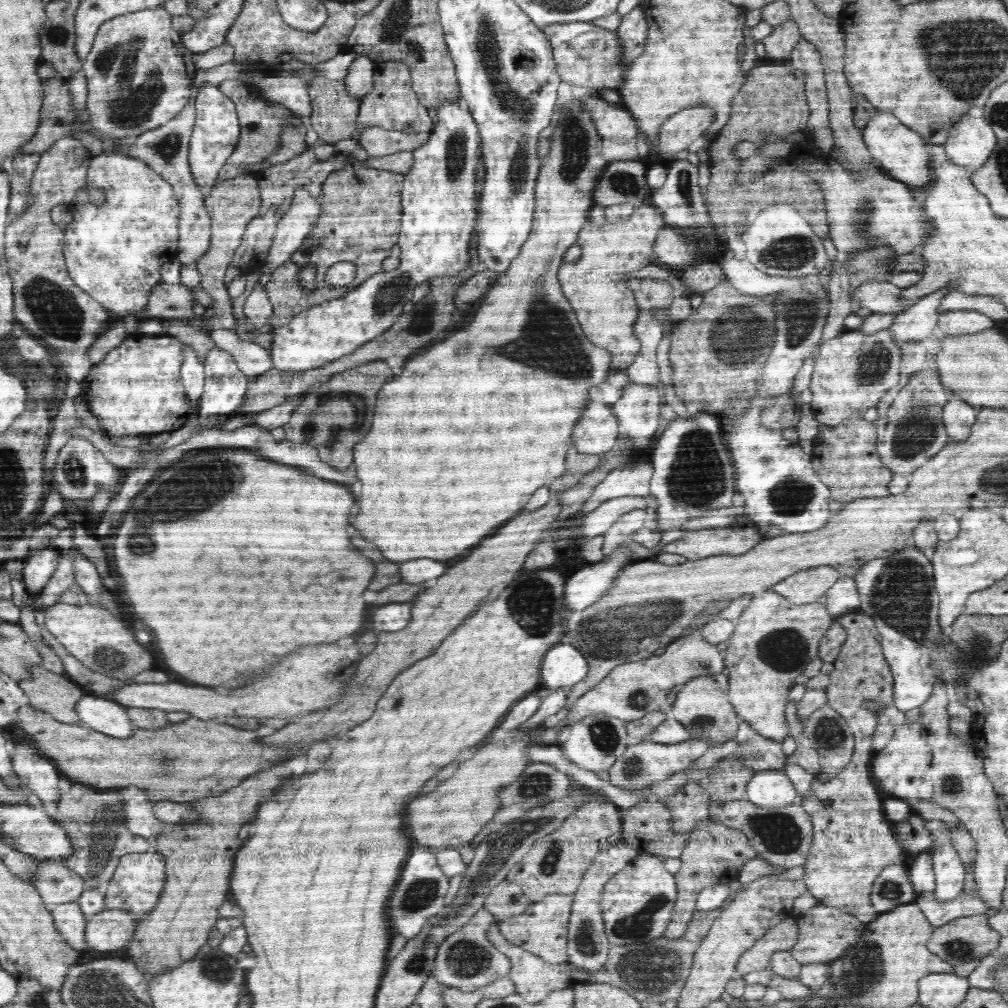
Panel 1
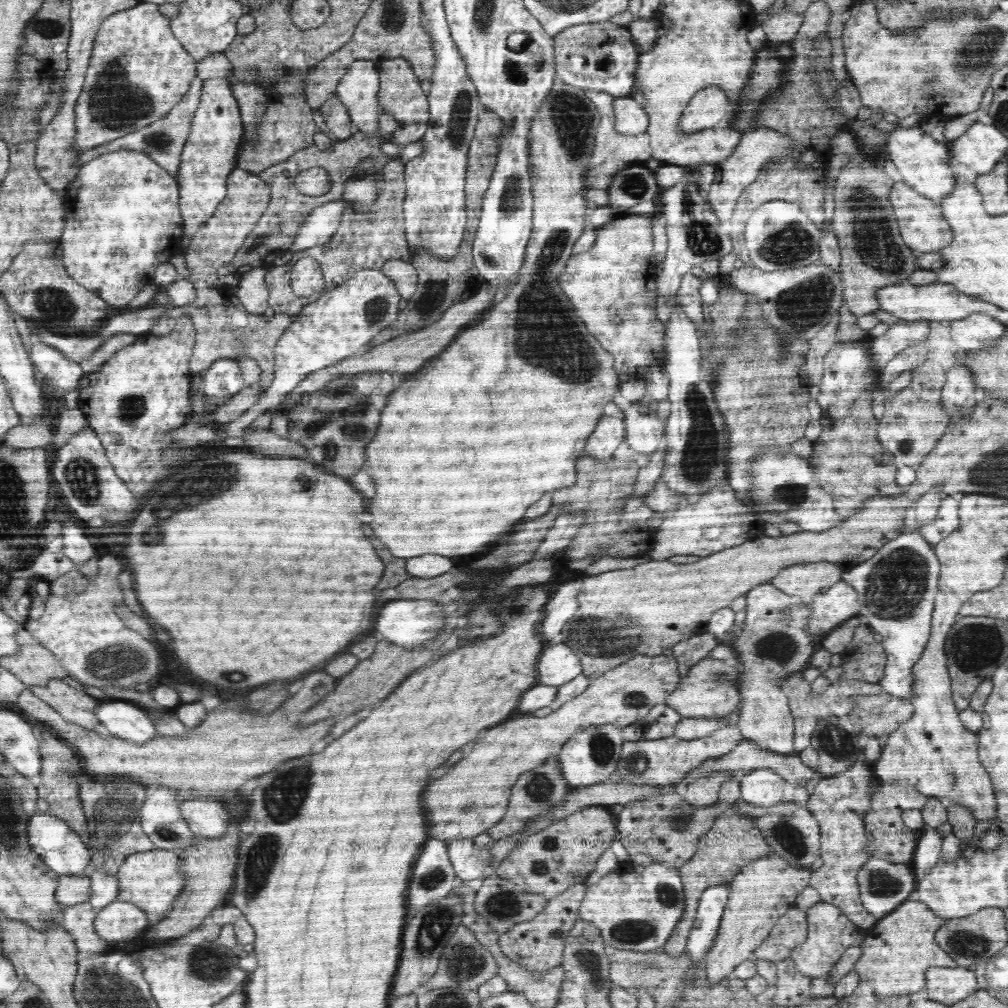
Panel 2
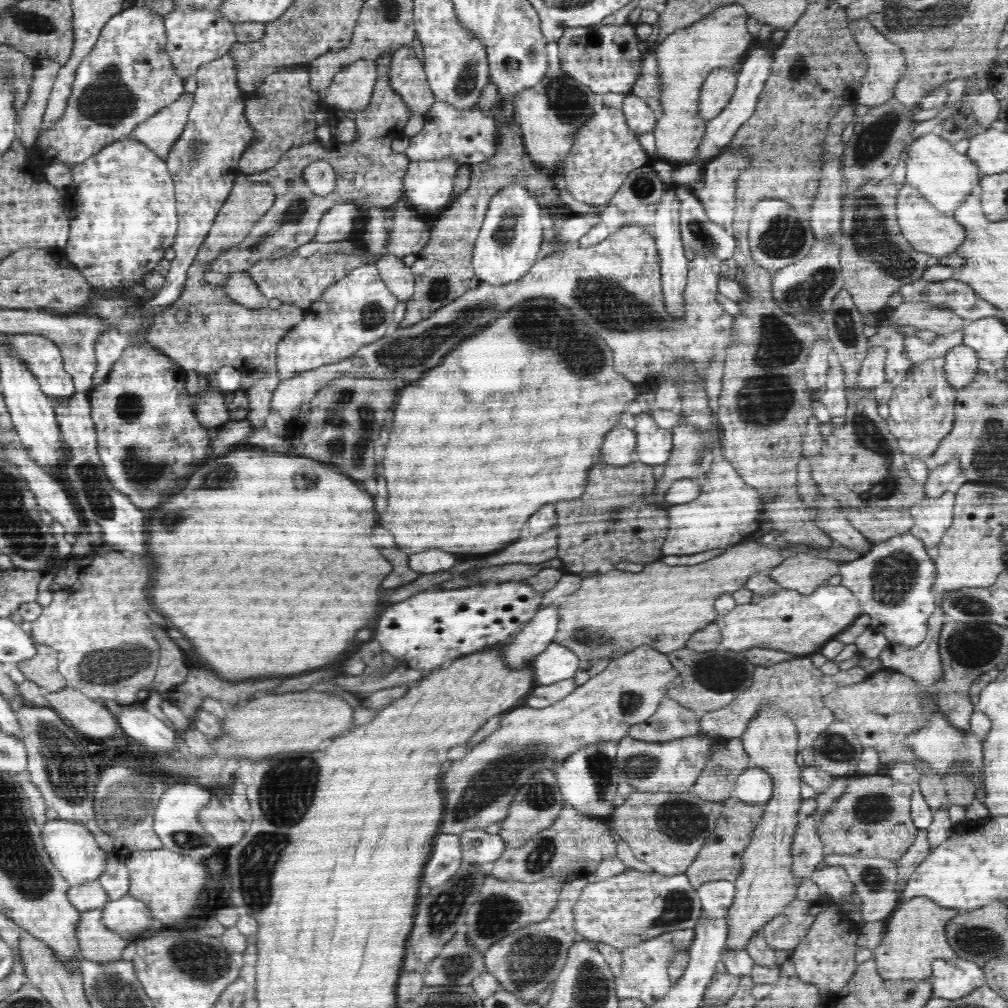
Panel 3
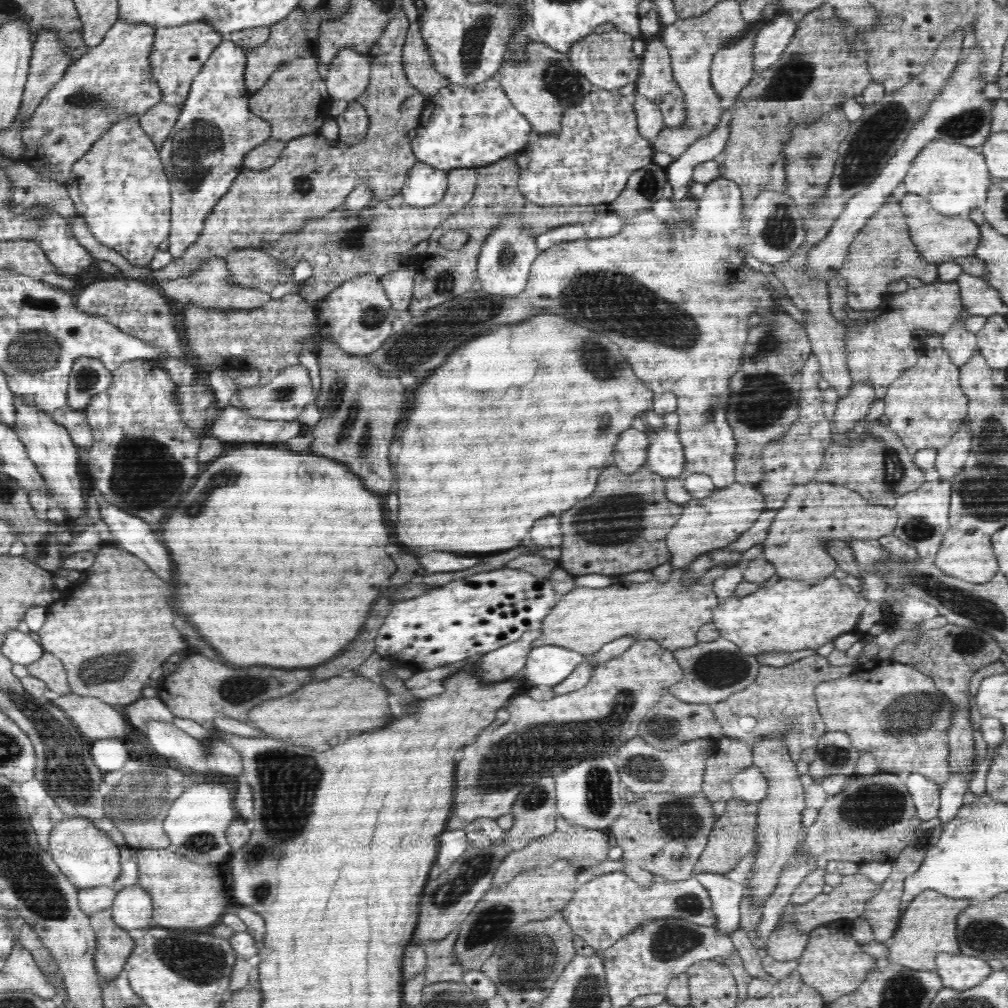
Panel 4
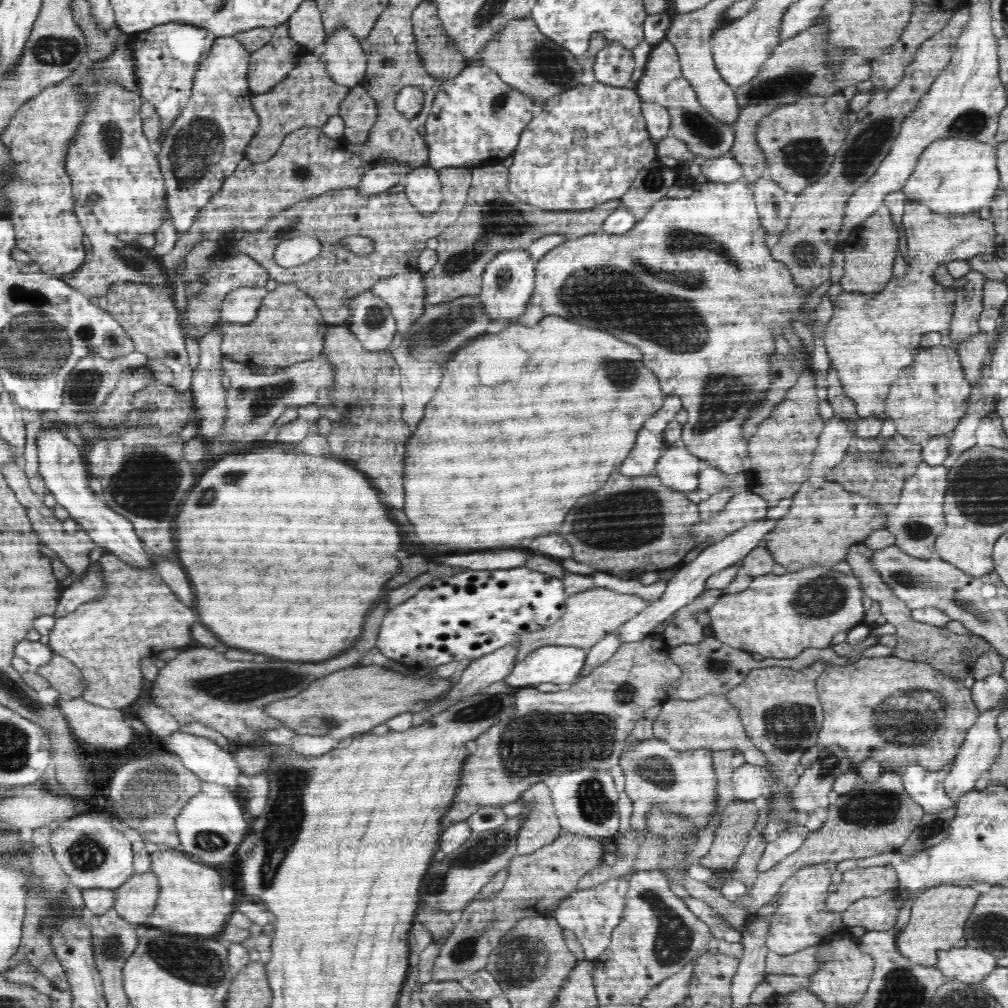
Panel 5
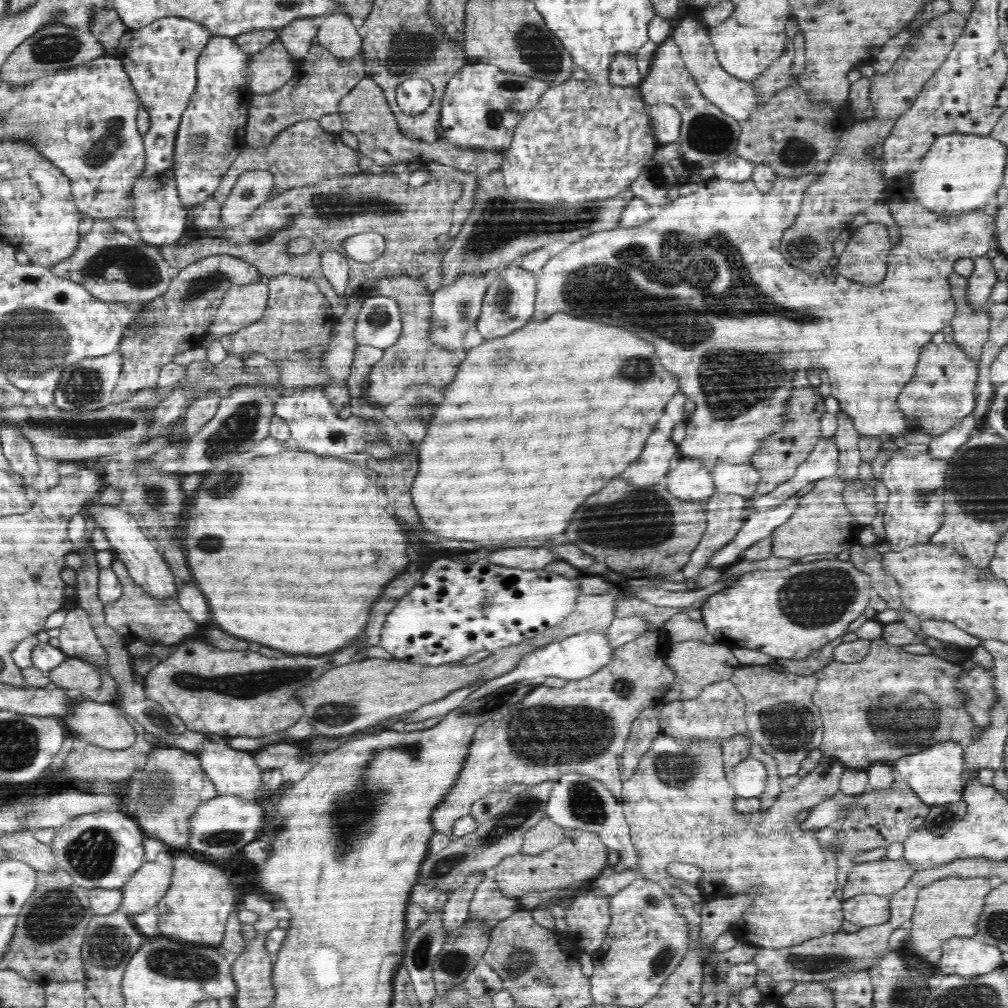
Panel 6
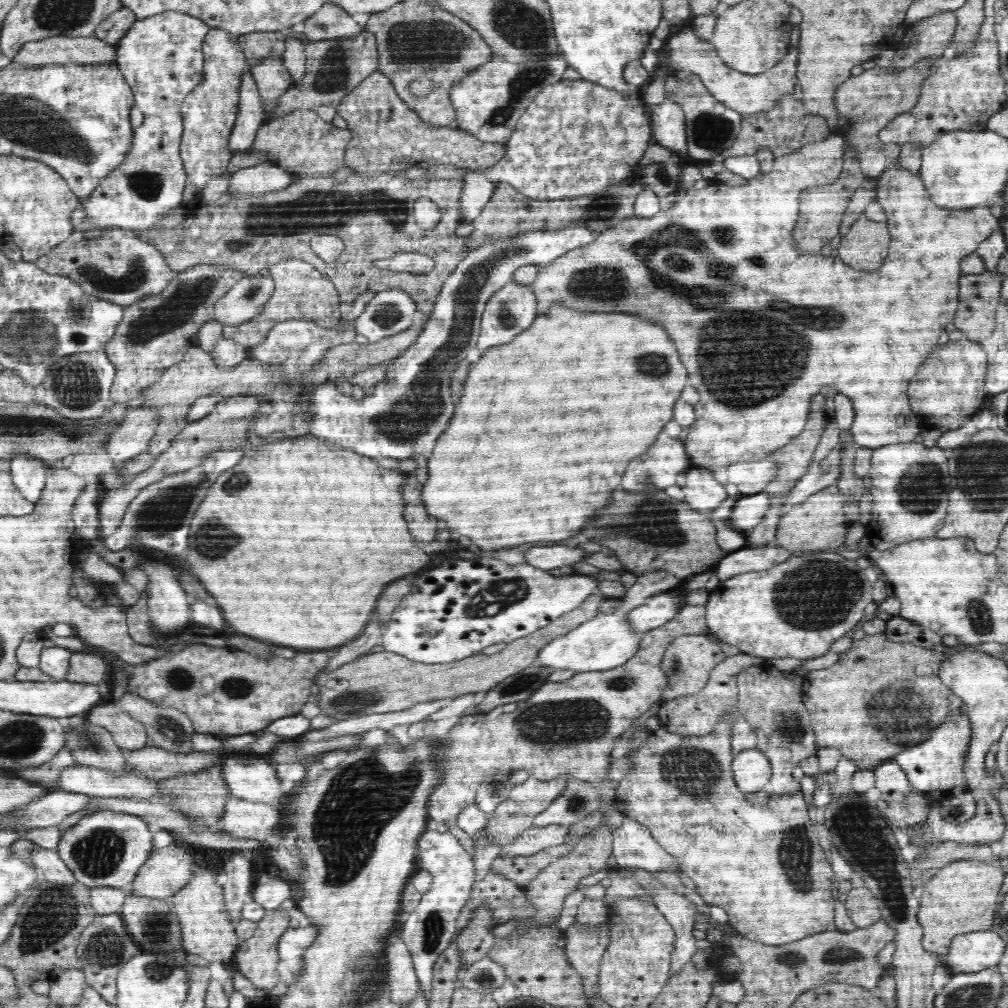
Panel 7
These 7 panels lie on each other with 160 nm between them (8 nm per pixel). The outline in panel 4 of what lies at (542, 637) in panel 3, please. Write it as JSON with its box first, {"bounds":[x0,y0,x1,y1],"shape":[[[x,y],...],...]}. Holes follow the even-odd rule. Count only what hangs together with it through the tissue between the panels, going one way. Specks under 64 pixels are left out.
{"bounds":[473,627,542,683],"shape":[[[542,627],[528,629],[518,640],[491,650],[475,659],[473,668],[484,683],[495,683],[519,679],[528,660],[528,653],[536,638],[540,638]]]}

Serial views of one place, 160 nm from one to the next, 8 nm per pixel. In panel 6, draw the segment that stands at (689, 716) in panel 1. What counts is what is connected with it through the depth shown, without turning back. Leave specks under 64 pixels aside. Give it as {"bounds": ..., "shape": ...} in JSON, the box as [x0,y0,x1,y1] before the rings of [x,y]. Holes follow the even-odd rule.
{"bounds":[664,637,842,702],"shape":[[[842,637],[835,638],[832,642],[826,644],[818,650],[813,650],[801,659],[787,659],[779,658],[777,663],[788,672],[797,675],[811,675],[815,674],[817,670],[824,668],[824,666],[834,661],[834,648],[842,643]],[[698,640],[671,643],[665,663],[674,671],[675,680],[664,694],[664,702],[690,700],[696,698],[703,688],[720,682],[720,680],[731,680],[732,674],[741,664],[732,653],[732,649],[723,644],[704,644]]]}

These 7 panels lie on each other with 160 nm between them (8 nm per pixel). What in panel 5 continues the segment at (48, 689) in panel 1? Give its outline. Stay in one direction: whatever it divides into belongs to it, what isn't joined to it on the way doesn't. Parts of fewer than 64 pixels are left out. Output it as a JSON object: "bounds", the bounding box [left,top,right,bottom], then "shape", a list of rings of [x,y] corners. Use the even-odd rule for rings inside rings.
{"bounds":[55,697,137,750],"shape":[[[60,697],[55,703],[62,716],[66,717],[70,730],[84,742],[88,744],[96,744],[100,748],[110,748],[110,750],[122,749],[124,746],[132,743],[132,728],[130,726],[137,726],[128,712],[122,709],[107,709],[89,702],[86,702],[81,697],[73,699]]]}

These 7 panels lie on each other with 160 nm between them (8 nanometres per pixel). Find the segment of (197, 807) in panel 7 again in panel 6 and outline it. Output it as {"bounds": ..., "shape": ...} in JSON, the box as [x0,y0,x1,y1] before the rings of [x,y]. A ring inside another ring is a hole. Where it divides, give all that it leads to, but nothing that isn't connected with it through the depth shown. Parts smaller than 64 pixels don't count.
{"bounds":[120,746,217,848],"shape":[[[157,746],[146,759],[141,775],[129,780],[126,794],[121,796],[122,805],[120,812],[132,817],[143,830],[146,838],[155,838],[162,841],[168,848],[182,848],[188,844],[188,821],[199,804],[214,798],[217,794],[215,784],[201,769],[200,761],[193,753],[184,749]]]}

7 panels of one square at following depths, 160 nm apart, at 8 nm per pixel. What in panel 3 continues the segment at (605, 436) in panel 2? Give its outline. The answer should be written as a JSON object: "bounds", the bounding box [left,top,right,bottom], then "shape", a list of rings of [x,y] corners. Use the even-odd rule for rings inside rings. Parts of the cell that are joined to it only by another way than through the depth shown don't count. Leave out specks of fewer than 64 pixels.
{"bounds":[600,424,636,466],"shape":[[[624,424],[612,428],[600,446],[602,460],[611,466],[628,466],[634,460],[636,435]]]}

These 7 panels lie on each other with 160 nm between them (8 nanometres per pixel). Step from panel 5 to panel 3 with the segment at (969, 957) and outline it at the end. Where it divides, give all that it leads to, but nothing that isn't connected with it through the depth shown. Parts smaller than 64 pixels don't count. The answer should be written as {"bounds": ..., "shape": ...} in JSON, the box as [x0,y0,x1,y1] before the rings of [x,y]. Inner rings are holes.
{"bounds":[930,959,986,1000],"shape":[[[957,959],[933,962],[933,974],[930,979],[933,986],[932,997],[955,1000],[970,994],[976,988],[986,984],[985,974],[974,962]]]}

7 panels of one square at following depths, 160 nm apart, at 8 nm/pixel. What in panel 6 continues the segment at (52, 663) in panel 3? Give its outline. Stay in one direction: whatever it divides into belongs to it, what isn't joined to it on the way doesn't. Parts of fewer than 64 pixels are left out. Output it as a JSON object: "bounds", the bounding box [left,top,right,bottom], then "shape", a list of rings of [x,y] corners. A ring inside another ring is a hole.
{"bounds":[47,657,101,698],"shape":[[[68,657],[61,665],[47,673],[56,686],[74,690],[75,694],[82,698],[101,687],[99,672],[82,659]]]}

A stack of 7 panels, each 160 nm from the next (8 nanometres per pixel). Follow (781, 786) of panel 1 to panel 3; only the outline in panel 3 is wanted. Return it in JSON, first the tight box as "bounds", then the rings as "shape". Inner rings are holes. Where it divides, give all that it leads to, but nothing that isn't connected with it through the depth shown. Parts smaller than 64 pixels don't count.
{"bounds":[733,766,773,803],"shape":[[[752,766],[738,776],[733,796],[742,802],[767,803],[772,798],[773,788],[772,777],[764,769]]]}

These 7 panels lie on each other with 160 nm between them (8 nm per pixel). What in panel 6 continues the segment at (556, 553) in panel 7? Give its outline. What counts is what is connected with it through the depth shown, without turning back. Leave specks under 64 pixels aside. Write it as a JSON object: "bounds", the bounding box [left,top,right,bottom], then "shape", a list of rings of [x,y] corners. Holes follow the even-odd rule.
{"bounds":[486,548,558,570],"shape":[[[506,548],[500,552],[492,552],[486,560],[498,566],[534,570],[534,568],[545,568],[546,564],[558,560],[558,556],[548,552],[546,548]]]}

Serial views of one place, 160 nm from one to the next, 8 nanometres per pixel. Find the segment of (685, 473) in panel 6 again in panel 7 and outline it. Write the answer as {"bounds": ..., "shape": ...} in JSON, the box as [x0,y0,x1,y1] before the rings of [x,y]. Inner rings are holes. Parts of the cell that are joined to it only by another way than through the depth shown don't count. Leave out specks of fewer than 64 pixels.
{"bounds":[682,468,726,510],"shape":[[[706,468],[689,470],[684,476],[686,482],[682,486],[684,500],[692,510],[714,510],[722,500],[726,500],[726,492],[722,484],[718,484]]]}

